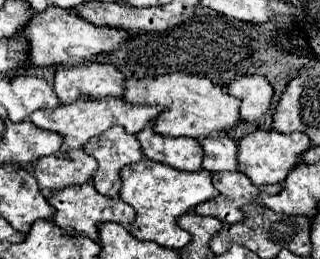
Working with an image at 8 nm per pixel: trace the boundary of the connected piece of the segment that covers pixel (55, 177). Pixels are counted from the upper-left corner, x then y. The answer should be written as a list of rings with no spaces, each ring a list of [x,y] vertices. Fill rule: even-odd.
[[[84,150],[68,152],[64,158],[46,156],[38,160],[34,176],[38,178],[40,188],[62,190],[66,186],[92,184],[96,170],[96,160]]]

